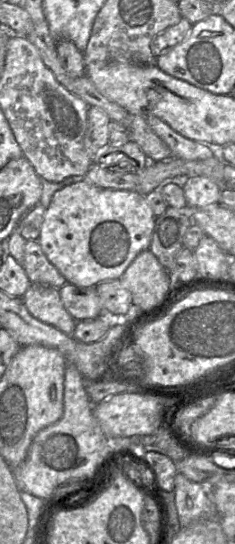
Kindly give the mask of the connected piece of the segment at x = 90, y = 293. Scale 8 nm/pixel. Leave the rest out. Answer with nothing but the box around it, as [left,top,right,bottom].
[59,283,103,320]

